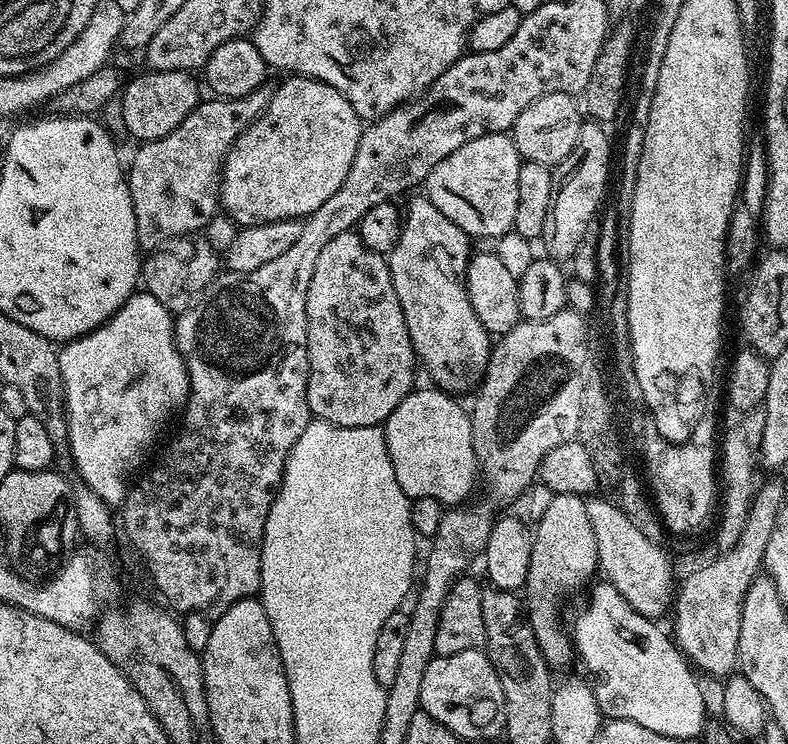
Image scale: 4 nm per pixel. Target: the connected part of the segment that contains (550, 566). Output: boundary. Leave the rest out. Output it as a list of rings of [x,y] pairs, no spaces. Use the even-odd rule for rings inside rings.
[[[570,494],[553,495],[546,514],[535,521],[530,554],[530,570],[526,593],[526,615],[532,623],[538,646],[544,660],[553,669],[559,670],[574,660],[574,645],[571,635],[560,629],[560,603],[564,596],[576,592],[584,583],[587,585],[600,568],[598,543],[595,541],[594,528],[584,505],[585,497]]]

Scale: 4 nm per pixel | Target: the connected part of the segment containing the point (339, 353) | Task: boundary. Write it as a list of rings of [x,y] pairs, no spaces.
[[[353,230],[338,234],[338,238],[330,238],[326,246],[318,254],[318,262],[314,262],[314,274],[308,283],[306,294],[306,314],[308,315],[308,410],[315,419],[324,420],[327,424],[342,426],[343,428],[361,428],[370,426],[375,428],[383,425],[388,415],[413,391],[416,380],[416,368],[418,369],[418,357],[412,348],[410,334],[406,330],[406,318],[402,314],[402,306],[398,294],[394,294],[394,282],[390,278],[388,261],[383,255],[370,250],[362,242],[359,231]]]

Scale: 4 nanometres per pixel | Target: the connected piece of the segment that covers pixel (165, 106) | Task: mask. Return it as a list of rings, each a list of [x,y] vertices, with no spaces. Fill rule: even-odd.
[[[151,70],[145,71],[145,76],[136,76],[132,81],[125,83],[122,88],[122,97],[120,98],[122,106],[122,119],[125,122],[125,130],[129,137],[133,136],[136,142],[147,142],[149,140],[161,140],[163,136],[168,136],[172,131],[176,129],[180,123],[185,120],[193,110],[196,109],[197,104],[201,103],[202,95],[200,96],[201,85],[198,83],[196,85],[195,75],[189,74],[187,72],[153,72]]]

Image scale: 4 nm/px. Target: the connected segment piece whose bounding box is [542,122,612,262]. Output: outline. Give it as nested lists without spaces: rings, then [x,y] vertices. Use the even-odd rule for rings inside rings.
[[[584,122],[580,125],[578,142],[574,150],[554,168],[554,187],[550,214],[546,214],[546,226],[542,244],[548,247],[547,255],[564,262],[573,257],[581,244],[585,243],[588,227],[601,211],[600,199],[608,184],[608,163],[612,160],[612,148],[608,136],[599,123]]]

